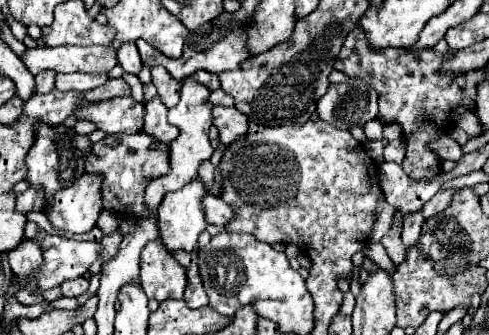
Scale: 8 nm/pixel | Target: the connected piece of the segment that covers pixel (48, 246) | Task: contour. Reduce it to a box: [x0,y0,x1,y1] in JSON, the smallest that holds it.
[37,235,103,289]

